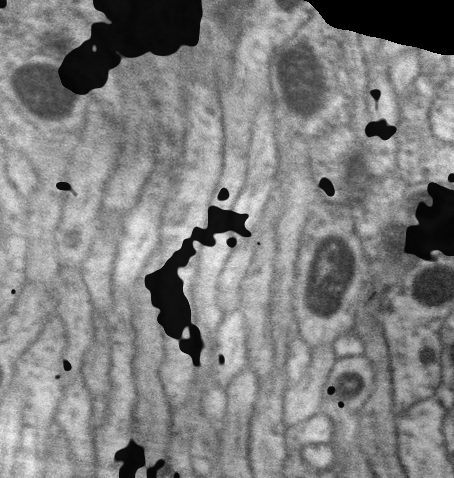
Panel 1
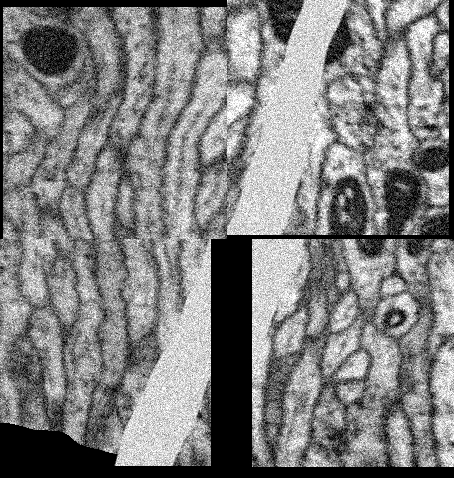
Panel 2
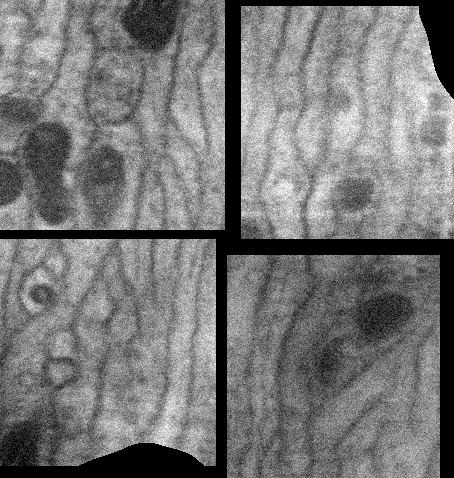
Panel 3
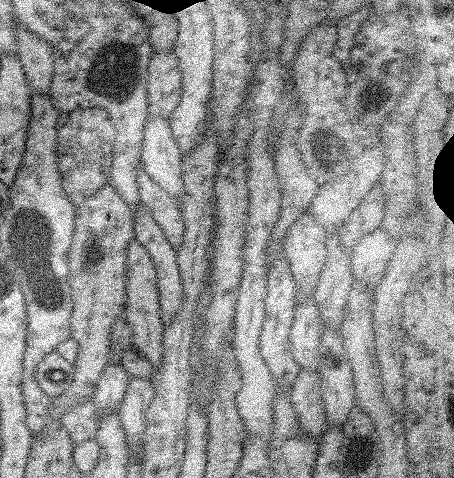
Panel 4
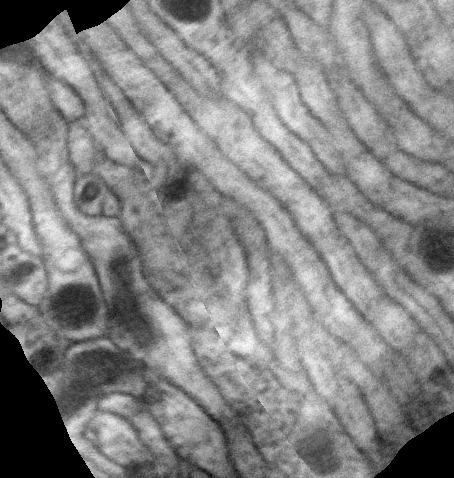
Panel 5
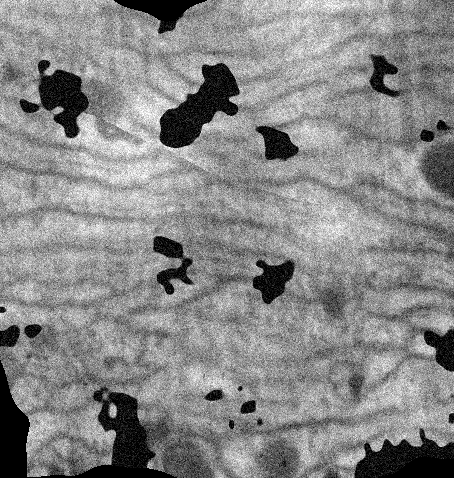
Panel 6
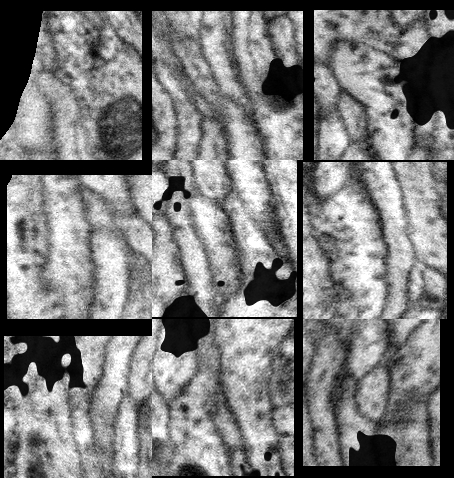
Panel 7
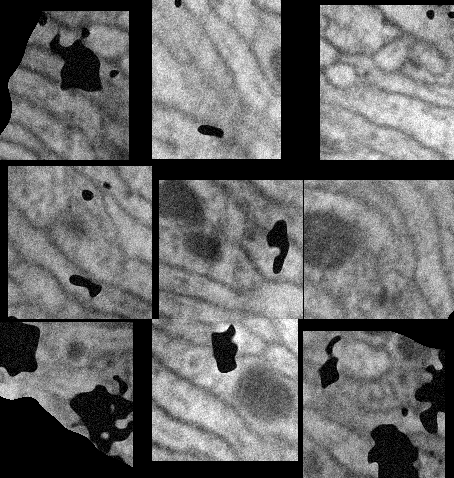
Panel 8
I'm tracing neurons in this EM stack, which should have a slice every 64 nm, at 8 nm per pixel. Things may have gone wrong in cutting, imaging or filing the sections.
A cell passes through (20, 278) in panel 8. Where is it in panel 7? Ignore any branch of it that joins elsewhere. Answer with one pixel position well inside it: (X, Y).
(160, 258)

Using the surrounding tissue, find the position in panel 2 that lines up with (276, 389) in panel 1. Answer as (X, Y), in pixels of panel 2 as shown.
(321, 334)

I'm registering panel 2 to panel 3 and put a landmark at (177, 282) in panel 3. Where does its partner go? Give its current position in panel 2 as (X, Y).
(180, 268)

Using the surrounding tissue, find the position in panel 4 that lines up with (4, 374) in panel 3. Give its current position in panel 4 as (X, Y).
(35, 464)

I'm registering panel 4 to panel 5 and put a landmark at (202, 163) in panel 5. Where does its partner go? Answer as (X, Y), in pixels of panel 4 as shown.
(167, 361)

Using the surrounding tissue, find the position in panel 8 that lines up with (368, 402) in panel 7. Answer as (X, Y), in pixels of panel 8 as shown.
(103, 43)

